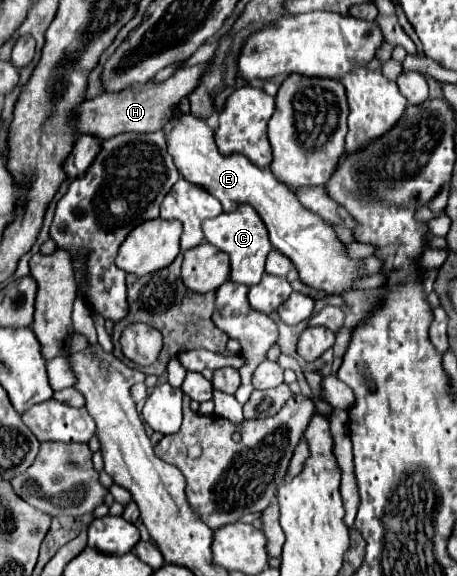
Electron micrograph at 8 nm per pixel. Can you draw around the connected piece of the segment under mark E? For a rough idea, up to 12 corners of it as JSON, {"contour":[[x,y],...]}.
{"contour":[[174,109],[180,175],[226,213],[250,203],[306,285],[350,291],[360,261],[268,167],[222,155],[206,119]]}

